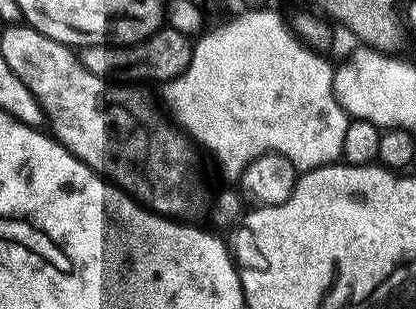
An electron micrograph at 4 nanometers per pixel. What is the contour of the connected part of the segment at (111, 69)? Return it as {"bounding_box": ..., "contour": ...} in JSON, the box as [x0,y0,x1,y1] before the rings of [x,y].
{"bounding_box":[77,26,192,82],"contour":[[[163,26],[139,44],[88,44],[77,49],[78,61],[92,74],[111,82],[138,82],[134,80],[175,80],[190,61],[192,40],[189,35],[169,26]]]}

